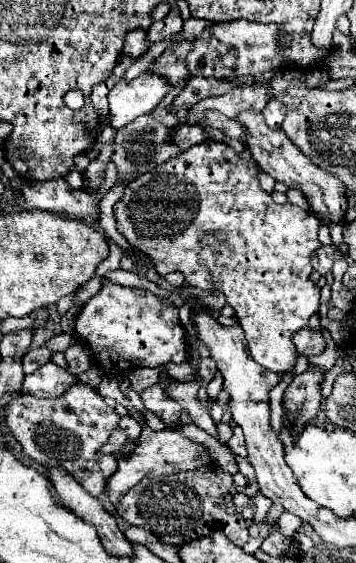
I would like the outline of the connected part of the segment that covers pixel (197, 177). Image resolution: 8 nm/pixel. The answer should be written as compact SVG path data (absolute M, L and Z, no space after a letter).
M203 141L131 181L123 199L115 203L113 213L117 231L133 249L153 257L161 277L179 271L193 287L221 291L237 313L253 359L273 373L289 373L297 363L293 335L307 327L309 317L319 311L321 289L309 279L313 271L309 259L321 247L317 237L321 221L297 205L277 205L271 195L261 189L261 173L247 145L237 153L223 141Z

